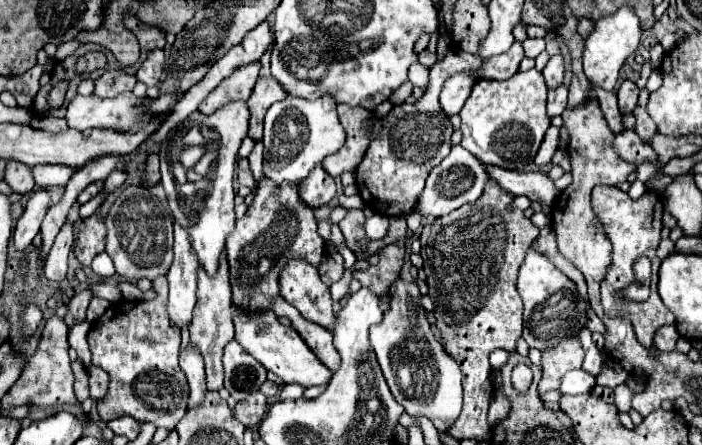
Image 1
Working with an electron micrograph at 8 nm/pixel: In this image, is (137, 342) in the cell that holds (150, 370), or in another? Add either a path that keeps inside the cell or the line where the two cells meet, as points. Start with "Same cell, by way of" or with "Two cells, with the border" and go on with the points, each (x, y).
Same cell, by way of (145, 356)

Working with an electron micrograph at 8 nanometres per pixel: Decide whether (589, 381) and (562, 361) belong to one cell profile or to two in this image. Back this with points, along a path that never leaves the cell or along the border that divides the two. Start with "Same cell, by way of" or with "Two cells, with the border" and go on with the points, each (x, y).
Two cells, with the border (558, 390), (562, 378), (569, 371), (582, 369)

